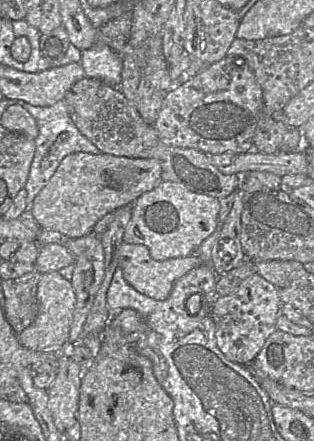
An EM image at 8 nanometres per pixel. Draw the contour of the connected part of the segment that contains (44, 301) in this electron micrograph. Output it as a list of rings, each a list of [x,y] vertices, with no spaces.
[[[51,271],[42,275],[37,287],[38,313],[35,320],[17,334],[19,343],[30,350],[51,350],[63,348],[68,342],[76,296],[71,282],[59,271]]]

